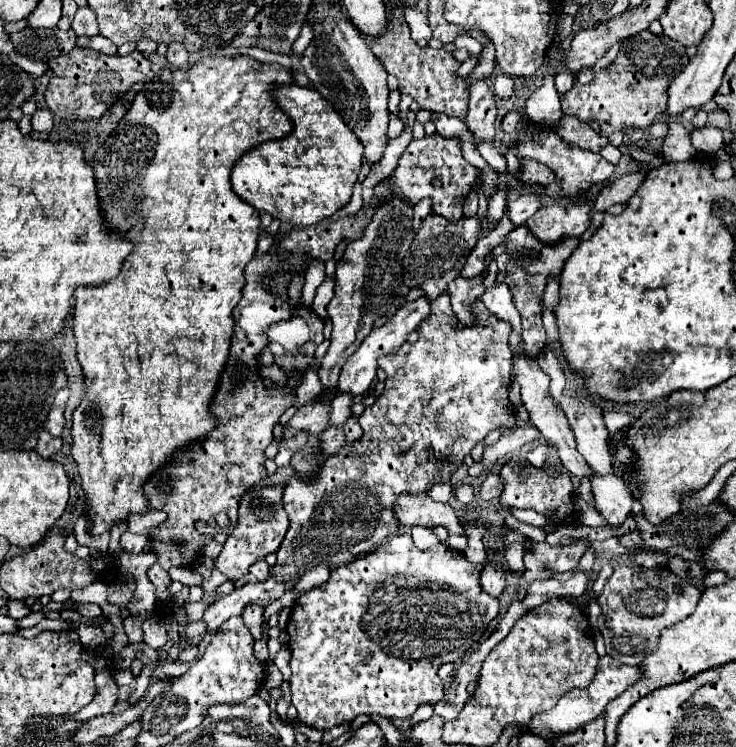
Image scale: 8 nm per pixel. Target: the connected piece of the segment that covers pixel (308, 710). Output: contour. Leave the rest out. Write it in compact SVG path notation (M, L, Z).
M410 534L392 536L386 544L382 544L376 552L368 554L366 558L358 558L350 564L334 568L330 574L330 580L326 584L322 584L322 588L314 588L294 602L294 608L292 608L288 626L286 626L286 634L288 634L288 648L292 654L292 658L290 658L292 704L298 710L298 720L308 726L314 726L318 730L330 730L334 726L342 726L342 724L352 722L360 714L380 714L384 718L410 718L420 704L426 704L426 702L436 704L438 700L442 700L444 684L436 674L438 668L444 662L456 662L456 660L464 658L468 654L468 650L480 640L486 626L496 618L496 614L498 614L498 600L492 596L486 596L482 592L480 574L464 558L462 552L456 552L456 550L442 546L442 544L422 552L414 546Z

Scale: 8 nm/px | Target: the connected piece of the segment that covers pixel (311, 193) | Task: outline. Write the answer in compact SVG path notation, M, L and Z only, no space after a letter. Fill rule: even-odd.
M274 84L272 100L292 120L294 128L288 136L260 144L258 148L252 148L246 156L242 156L242 160L238 160L232 170L232 190L244 202L248 202L260 212L268 212L272 218L278 218L280 222L290 222L294 226L310 226L332 216L336 210L348 204L362 164L364 148L360 140L354 136L354 132L346 128L338 112L334 112L330 102L322 100L322 94L318 90L302 88L298 84Z

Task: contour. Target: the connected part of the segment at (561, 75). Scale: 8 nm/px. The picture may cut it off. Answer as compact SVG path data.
M558 72L558 76L556 76L556 90L558 90L558 94L564 94L564 92L568 92L572 88L574 76L576 76L574 72Z

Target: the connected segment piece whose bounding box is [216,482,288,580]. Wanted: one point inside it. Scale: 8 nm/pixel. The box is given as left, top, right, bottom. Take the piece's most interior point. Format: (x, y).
(262, 523)

